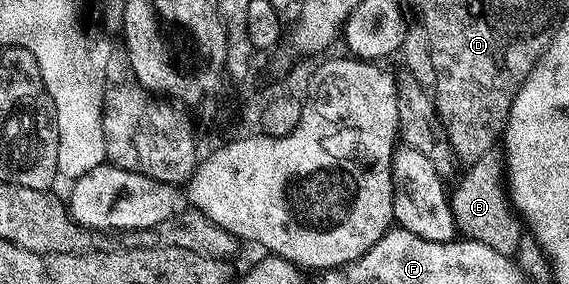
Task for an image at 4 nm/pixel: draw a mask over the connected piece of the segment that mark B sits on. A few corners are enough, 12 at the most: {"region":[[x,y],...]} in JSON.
{"region":[[498,149],[449,194],[456,231],[513,256],[525,226]]}

